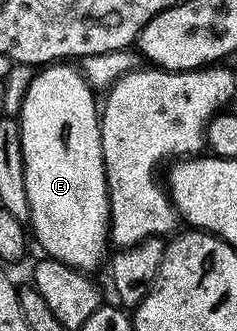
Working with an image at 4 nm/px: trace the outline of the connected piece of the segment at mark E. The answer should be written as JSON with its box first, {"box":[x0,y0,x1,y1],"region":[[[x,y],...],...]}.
{"box":[16,61,110,273],"region":[[[59,61],[43,66],[37,72],[38,75],[26,87],[26,92],[22,95],[22,112],[16,115],[20,137],[22,138],[22,152],[24,153],[24,186],[28,188],[28,209],[30,210],[29,226],[32,235],[38,238],[38,243],[43,247],[45,254],[52,259],[64,261],[64,265],[72,265],[77,271],[87,273],[97,272],[97,267],[103,266],[107,258],[108,244],[110,243],[110,190],[106,188],[106,162],[102,152],[102,125],[100,122],[100,103],[94,100],[95,88],[86,81],[86,76],[77,66],[66,61]]]}

